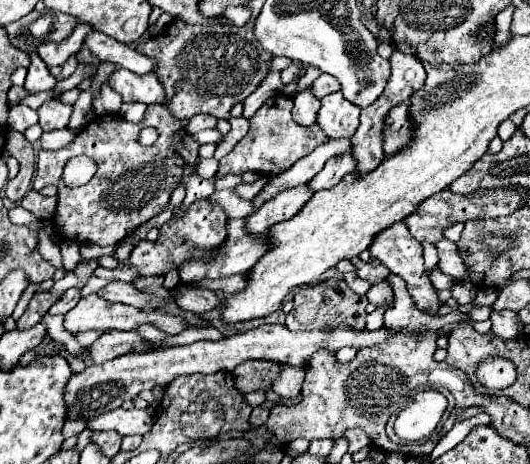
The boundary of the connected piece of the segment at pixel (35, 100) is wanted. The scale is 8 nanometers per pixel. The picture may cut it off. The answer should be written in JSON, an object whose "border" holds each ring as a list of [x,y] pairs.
{"border":[[[44,91],[36,94],[31,94],[25,97],[20,103],[31,107],[34,110],[37,110],[42,103],[50,99],[58,98],[60,95],[56,95],[54,92]]]}

